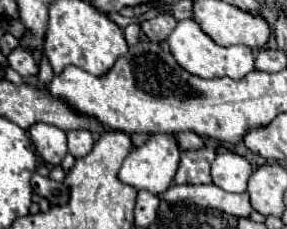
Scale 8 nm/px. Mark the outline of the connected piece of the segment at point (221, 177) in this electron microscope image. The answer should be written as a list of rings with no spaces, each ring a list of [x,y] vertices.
[[[234,151],[218,153],[212,161],[212,183],[230,193],[244,193],[250,173],[250,161]]]

